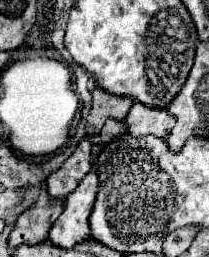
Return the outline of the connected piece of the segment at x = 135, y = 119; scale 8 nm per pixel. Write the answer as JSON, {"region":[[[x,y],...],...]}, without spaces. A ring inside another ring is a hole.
{"region":[[[134,100],[132,108],[126,116],[126,124],[128,124],[128,132],[132,136],[154,134],[154,136],[166,138],[170,134],[170,130],[174,128],[176,118],[172,118],[168,108],[154,108],[154,106],[146,106],[146,104]]]}

